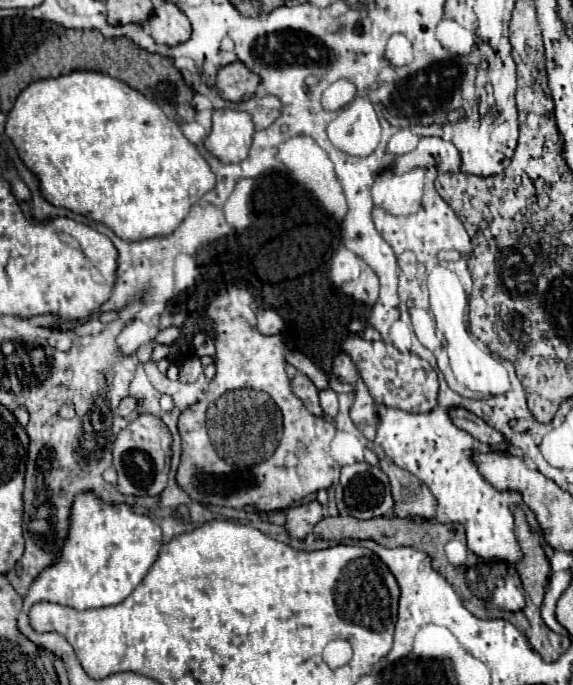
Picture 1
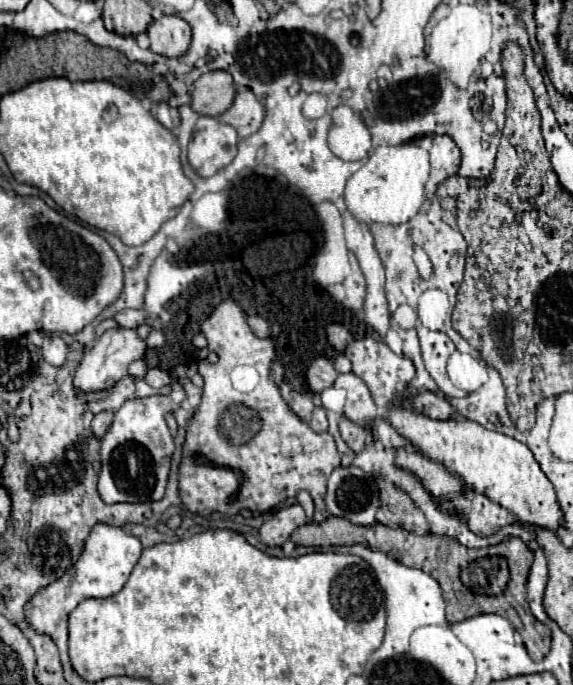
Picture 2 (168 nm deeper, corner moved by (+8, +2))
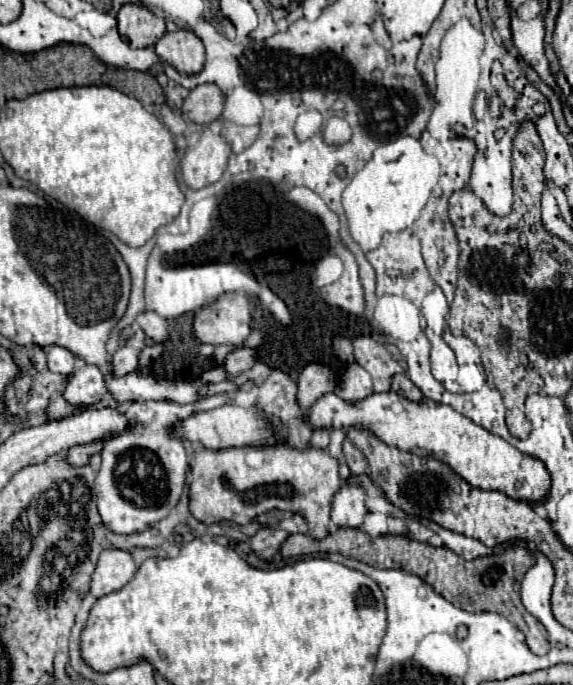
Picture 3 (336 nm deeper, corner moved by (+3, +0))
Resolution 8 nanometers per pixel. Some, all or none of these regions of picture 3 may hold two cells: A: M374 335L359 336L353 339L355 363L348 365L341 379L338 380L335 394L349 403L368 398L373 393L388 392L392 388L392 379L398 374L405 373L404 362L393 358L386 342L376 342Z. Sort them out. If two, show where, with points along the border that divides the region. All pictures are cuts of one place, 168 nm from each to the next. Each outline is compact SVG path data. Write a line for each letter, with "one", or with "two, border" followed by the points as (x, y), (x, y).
A: two, border (355, 363), (360, 365), (370, 376), (374, 392)

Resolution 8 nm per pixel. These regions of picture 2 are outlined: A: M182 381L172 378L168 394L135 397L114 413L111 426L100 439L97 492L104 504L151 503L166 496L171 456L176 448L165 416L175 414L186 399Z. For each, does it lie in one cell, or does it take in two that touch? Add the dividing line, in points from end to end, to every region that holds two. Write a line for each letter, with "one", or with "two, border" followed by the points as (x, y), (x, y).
A: one

